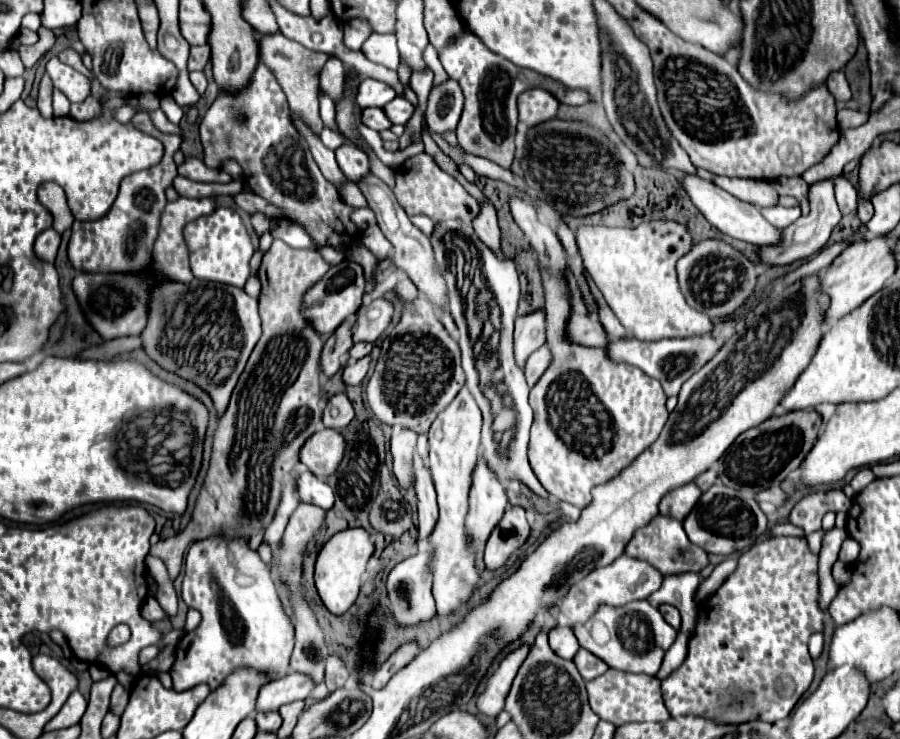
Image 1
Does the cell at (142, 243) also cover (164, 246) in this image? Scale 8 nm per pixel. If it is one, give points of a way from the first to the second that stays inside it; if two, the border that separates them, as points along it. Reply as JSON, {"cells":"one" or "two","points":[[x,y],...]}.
{"cells":"two","points":[[78,272],[132,273],[141,272],[141,269],[148,267],[151,262],[151,251],[157,238],[161,213],[164,211],[167,201]]}

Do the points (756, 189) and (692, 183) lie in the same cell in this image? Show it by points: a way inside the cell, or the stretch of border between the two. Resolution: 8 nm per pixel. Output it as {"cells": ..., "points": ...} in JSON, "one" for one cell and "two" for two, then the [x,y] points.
{"cells":"two","points":[[697,173],[702,178],[711,180],[723,189],[736,195],[736,198],[755,204],[761,209]]}

